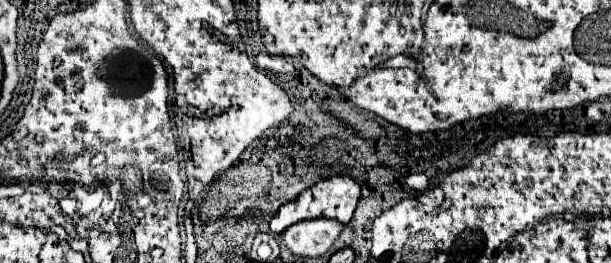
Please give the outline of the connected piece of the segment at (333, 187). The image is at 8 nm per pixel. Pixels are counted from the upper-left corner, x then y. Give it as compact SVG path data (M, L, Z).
M331 175L327 179L321 179L313 187L301 191L293 201L285 203L273 215L269 227L271 227L273 233L283 233L287 227L291 227L297 221L303 221L303 219L319 219L319 217L329 217L329 219L337 219L341 223L349 223L351 217L353 217L355 205L359 201L359 195L361 195L361 187L359 187L359 183L351 175Z

